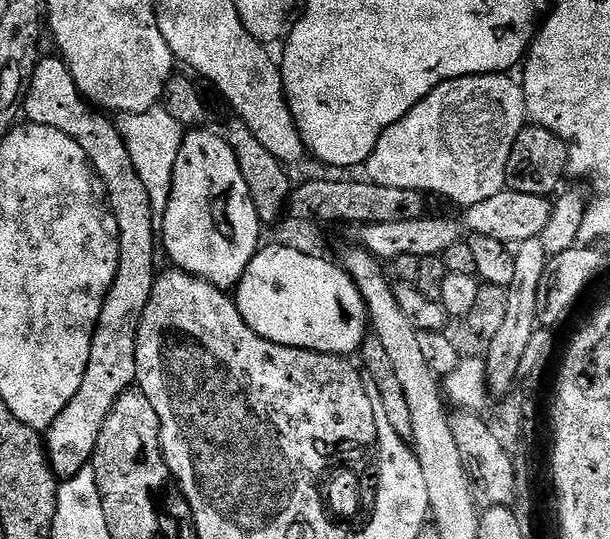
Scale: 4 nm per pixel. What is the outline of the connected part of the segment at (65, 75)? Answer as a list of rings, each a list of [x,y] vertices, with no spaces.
[[[56,55],[48,56],[38,60],[35,74],[29,80],[29,90],[23,101],[24,119],[30,124],[51,126],[79,142],[107,197],[107,207],[117,223],[119,238],[119,270],[99,314],[83,382],[75,398],[67,402],[63,414],[51,422],[43,436],[53,475],[68,478],[79,474],[79,470],[92,461],[103,422],[107,422],[107,414],[111,414],[111,406],[115,406],[125,391],[134,387],[137,379],[137,331],[143,310],[151,298],[155,279],[153,263],[158,255],[155,249],[159,236],[155,231],[151,198],[147,198],[147,189],[143,187],[139,174],[135,174],[135,166],[131,162],[131,154],[127,154],[121,131],[104,111],[87,103],[75,86],[75,78],[71,78],[71,70],[65,61]]]

